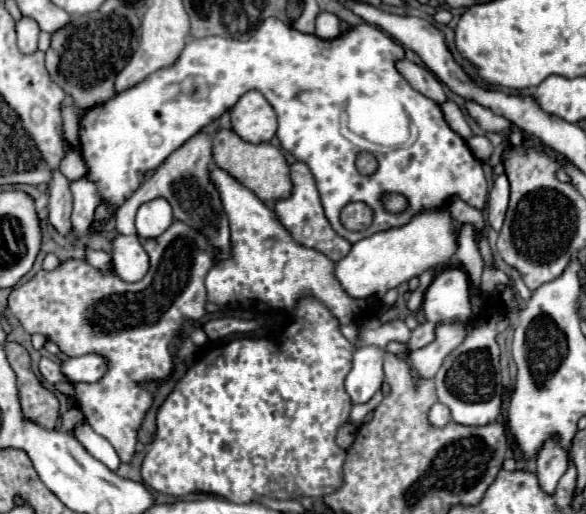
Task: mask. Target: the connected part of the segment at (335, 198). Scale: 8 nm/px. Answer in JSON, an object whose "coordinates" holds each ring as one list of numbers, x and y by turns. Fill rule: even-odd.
{"coordinates":[[267,18,259,30,249,38,249,40,233,40,233,38,221,38,221,36,211,36,203,40,191,40,179,60,167,68,161,68,159,72,147,76,143,82,137,86,119,92,105,104,99,104,91,110,85,112,81,120,81,148,83,148,83,158,89,166,89,176,77,182,71,182,71,192,73,192,73,236,81,238,89,234,89,224,93,220,93,212,101,200,107,200,111,208,119,208,143,182,143,174,149,170,155,170,173,150,177,150,183,142,187,142,191,136,195,136,199,130,203,130,211,120,219,118,225,110,229,110,247,90,259,90,267,102,275,108,279,128,277,128,277,138,281,146,291,152,297,160,305,162,315,180,317,188,321,194,321,204,325,208,325,216,331,222,333,230,347,238,349,242,357,242,361,238,367,238,375,232,389,230,395,226,407,224,413,214,427,210,427,208,443,208,451,200,453,194,461,196,469,206,475,206,481,210,487,200,487,180,483,176,481,162,473,158,471,150,467,148,465,140,455,134,441,112,441,106,429,100,427,96,415,92,407,80,397,72,395,62,403,58,405,52,403,48,391,40,385,32,371,24,359,24,353,26,349,32,341,34,335,40,321,40,313,34,303,34,287,24,283,24,279,18],[391,90,397,94,397,98,403,102,407,114,411,114,411,122,417,126,419,136,415,144,409,148,397,148,387,154,377,152,377,170,369,176,363,176,355,168,355,156,359,148,349,142,339,128,341,122,341,112,343,108,353,100,353,98,365,98,365,94,375,94,381,96,381,92],[383,194,403,194,407,198,407,208,401,214,393,214,387,208,383,208],[349,202,365,202,373,208,375,220,373,224,361,234,361,232,351,232,343,228,339,222,339,212,343,206]]}

